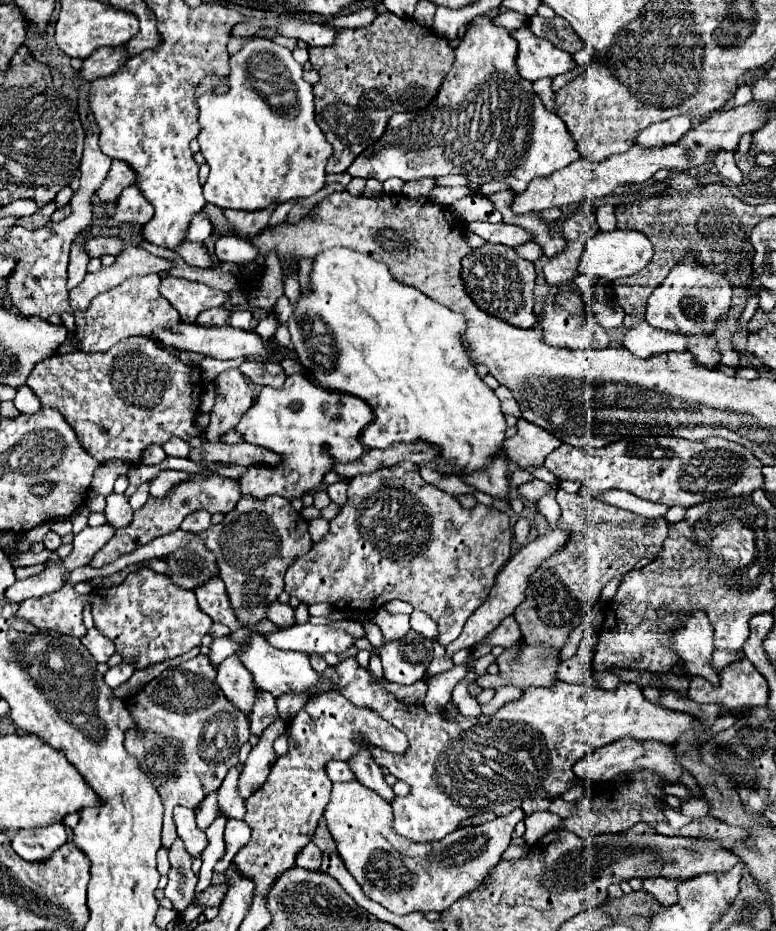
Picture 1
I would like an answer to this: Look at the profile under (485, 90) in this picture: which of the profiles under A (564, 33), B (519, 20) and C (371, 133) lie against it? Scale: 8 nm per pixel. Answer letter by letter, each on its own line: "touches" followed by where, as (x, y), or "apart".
A: touches (548, 41)
B: touches (508, 27)
C: touches (405, 111)

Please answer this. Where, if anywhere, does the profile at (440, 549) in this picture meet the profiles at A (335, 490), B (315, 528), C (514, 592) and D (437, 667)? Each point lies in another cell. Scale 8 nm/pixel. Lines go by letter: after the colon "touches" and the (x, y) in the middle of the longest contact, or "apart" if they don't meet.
A: touches (346, 495)
B: touches (324, 534)
C: touches (482, 602)
D: touches (440, 643)

